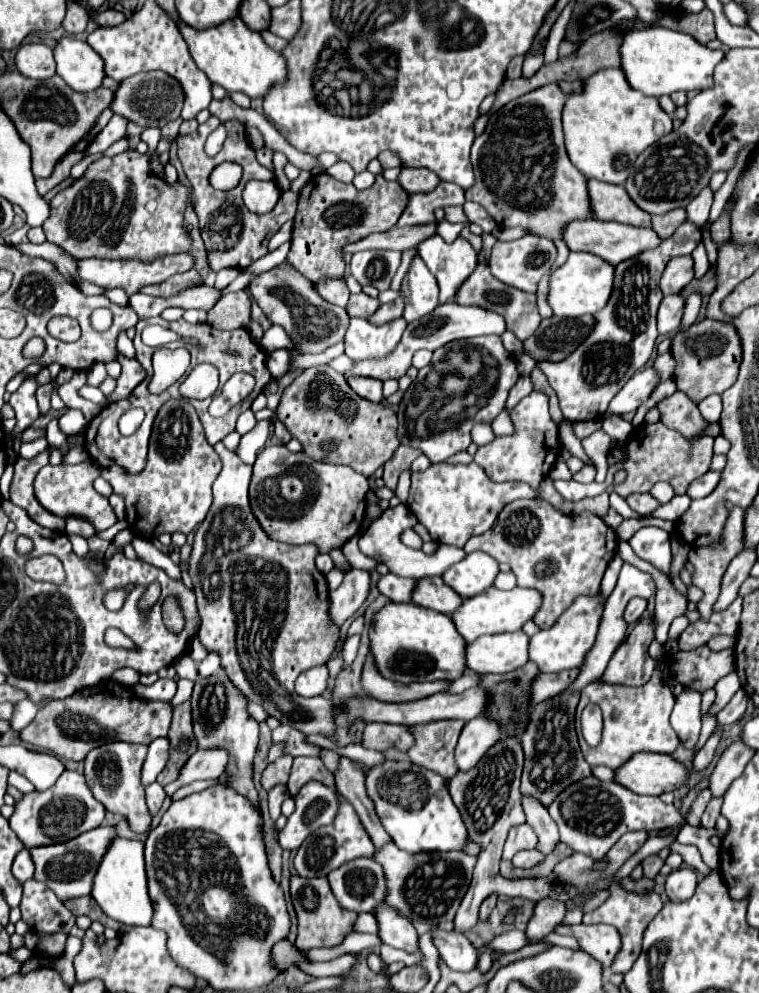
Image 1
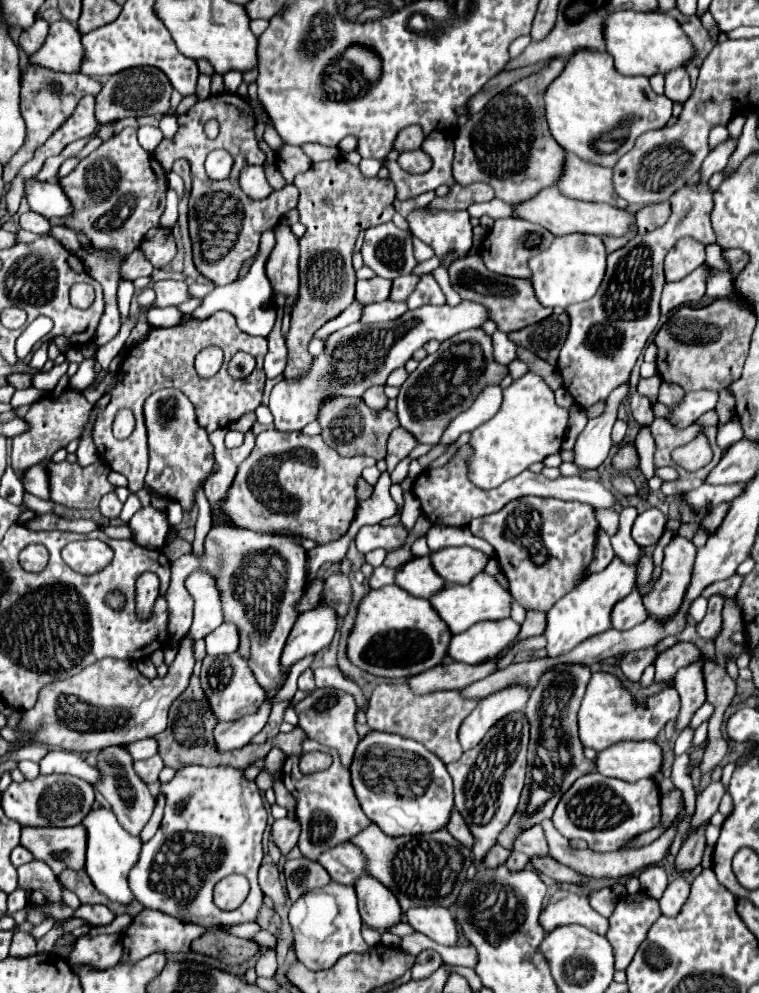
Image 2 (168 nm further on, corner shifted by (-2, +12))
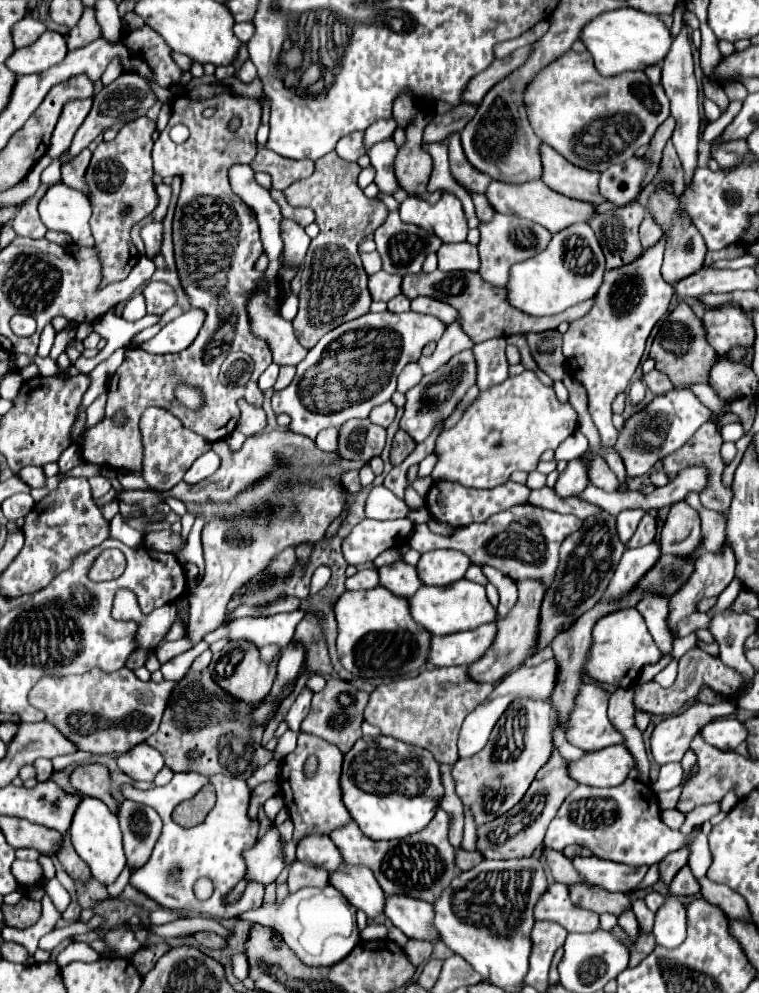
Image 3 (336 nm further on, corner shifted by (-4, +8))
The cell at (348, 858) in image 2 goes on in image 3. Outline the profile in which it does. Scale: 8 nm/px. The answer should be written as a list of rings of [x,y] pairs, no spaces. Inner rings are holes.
[[[306,836],[296,848],[296,858],[304,864],[324,868],[328,874],[344,864],[342,854],[334,848],[334,842],[328,836]]]

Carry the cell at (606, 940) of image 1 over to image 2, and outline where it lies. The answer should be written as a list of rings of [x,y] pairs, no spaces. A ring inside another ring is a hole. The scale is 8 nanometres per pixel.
[[[558,890],[548,900],[540,914],[540,924],[546,932],[552,932],[554,928],[566,924],[580,924],[598,934],[606,934],[608,930],[608,920],[600,916],[596,910],[592,910],[588,898],[572,894],[568,890]]]

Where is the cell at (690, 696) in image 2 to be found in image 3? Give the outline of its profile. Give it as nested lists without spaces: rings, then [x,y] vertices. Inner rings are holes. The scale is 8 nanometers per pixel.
[[[694,702],[682,714],[662,720],[652,732],[652,754],[654,760],[662,766],[668,762],[680,762],[684,752],[690,748],[690,742],[702,724],[708,724],[716,716],[728,716],[734,712],[730,702],[720,704],[700,704]]]

